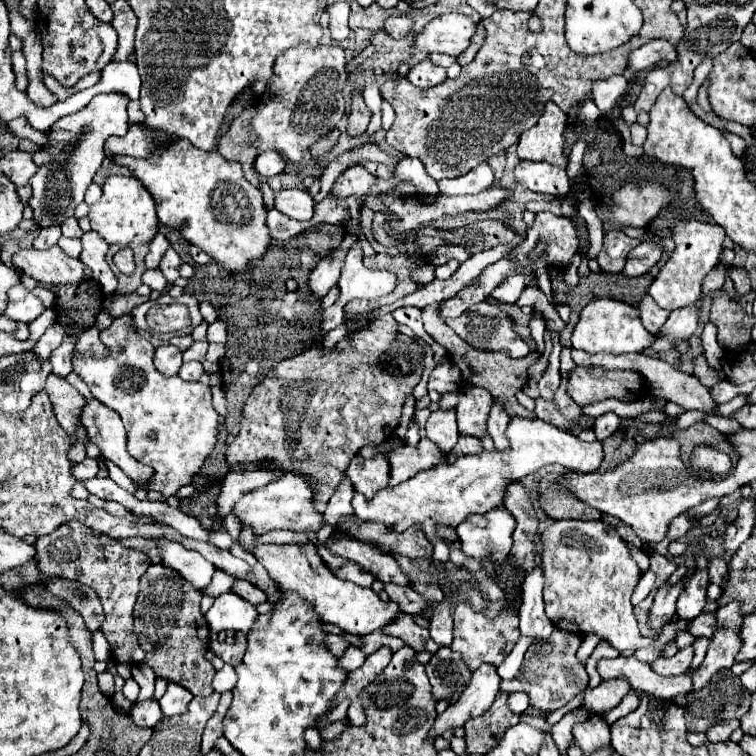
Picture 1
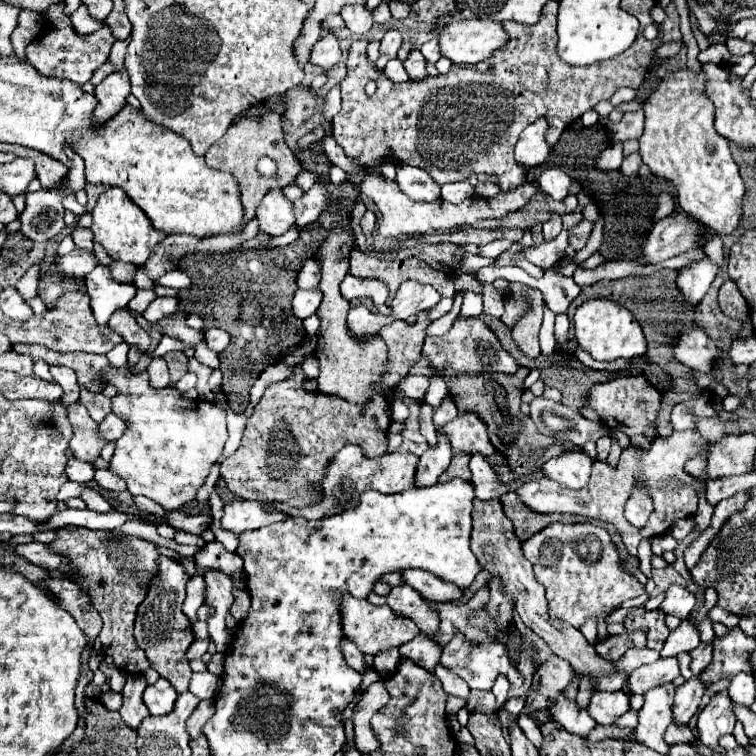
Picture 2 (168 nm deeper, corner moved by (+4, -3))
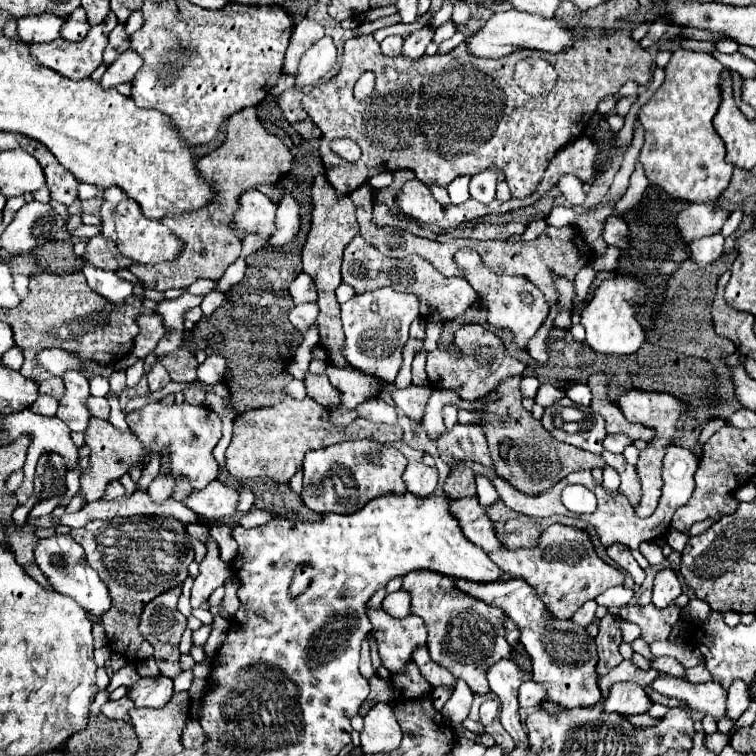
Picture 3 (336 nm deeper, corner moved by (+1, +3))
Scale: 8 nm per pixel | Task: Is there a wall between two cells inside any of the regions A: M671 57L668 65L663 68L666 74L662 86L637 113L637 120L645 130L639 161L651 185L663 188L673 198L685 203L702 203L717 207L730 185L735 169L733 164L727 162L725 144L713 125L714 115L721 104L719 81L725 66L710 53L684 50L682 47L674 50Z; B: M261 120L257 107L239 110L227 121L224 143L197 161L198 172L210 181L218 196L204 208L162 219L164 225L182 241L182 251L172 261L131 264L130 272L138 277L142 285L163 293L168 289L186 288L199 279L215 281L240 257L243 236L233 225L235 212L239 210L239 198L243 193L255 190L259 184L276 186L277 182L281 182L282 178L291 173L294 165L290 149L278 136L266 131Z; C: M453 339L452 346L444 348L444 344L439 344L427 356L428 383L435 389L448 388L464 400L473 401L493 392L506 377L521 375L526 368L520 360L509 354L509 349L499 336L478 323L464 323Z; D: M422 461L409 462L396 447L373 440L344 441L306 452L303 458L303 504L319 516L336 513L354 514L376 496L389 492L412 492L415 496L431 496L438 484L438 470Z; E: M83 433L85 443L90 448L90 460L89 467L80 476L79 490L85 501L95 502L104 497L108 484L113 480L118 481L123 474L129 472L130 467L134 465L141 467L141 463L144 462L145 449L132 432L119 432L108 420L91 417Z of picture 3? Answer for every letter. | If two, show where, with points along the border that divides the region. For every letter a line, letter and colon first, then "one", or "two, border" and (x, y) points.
A: one
B: one
C: one
D: two, border (409, 462), (402, 475), (407, 490)
E: one

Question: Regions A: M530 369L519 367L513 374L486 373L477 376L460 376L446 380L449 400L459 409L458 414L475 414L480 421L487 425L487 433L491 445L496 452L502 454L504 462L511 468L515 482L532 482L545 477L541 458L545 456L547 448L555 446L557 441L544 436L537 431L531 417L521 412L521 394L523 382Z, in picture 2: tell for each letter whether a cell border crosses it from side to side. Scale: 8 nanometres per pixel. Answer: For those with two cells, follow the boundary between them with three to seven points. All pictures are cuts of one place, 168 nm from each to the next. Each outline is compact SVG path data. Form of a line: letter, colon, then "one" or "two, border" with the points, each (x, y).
A: one

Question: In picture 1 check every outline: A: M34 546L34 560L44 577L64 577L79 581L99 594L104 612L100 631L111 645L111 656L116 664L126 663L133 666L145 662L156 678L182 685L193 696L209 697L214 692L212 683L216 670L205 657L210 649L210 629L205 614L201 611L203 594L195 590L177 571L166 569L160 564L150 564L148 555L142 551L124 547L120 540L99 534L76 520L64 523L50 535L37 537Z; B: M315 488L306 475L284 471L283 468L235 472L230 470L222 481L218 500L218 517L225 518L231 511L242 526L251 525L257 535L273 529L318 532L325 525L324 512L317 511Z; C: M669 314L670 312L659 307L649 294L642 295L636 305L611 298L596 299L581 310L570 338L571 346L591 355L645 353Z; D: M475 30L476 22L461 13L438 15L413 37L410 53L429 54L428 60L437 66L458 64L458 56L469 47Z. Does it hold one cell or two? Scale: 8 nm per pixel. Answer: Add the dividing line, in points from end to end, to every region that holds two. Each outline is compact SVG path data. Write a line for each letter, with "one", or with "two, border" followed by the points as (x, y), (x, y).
A: two, border (149, 563), (140, 576), (133, 605), (133, 631), (144, 652), (144, 661)
B: two, border (288, 472), (265, 486), (260, 486), (246, 492), (231, 507), (232, 510)
C: two, border (635, 305), (640, 321), (653, 336)
D: two, border (429, 54), (431, 52), (438, 52), (457, 56)

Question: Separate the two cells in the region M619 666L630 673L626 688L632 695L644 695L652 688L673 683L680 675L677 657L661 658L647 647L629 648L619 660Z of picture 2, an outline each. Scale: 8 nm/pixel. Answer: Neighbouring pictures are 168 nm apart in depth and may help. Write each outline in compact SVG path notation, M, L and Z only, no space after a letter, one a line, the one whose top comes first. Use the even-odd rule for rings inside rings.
M629 648L625 652L625 656L619 660L619 666L631 673L633 669L643 666L645 663L653 663L656 661L658 654L653 649L644 648Z
M657 656L653 663L645 663L632 670L626 681L626 688L632 695L644 695L652 688L673 683L679 675L680 667L677 657Z

